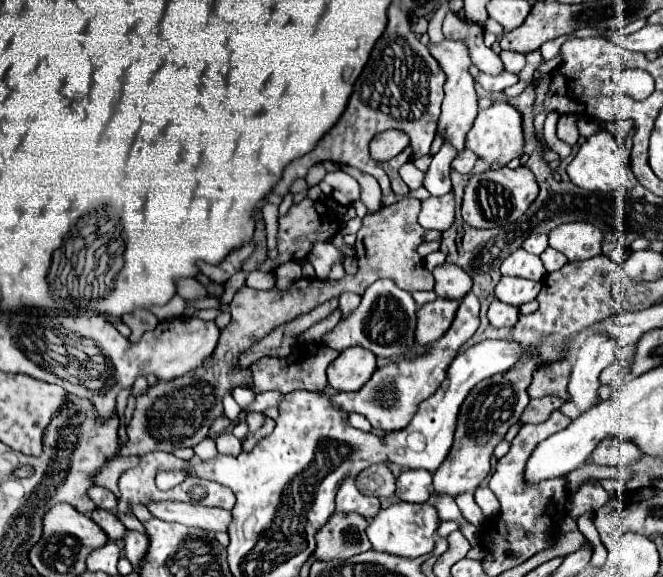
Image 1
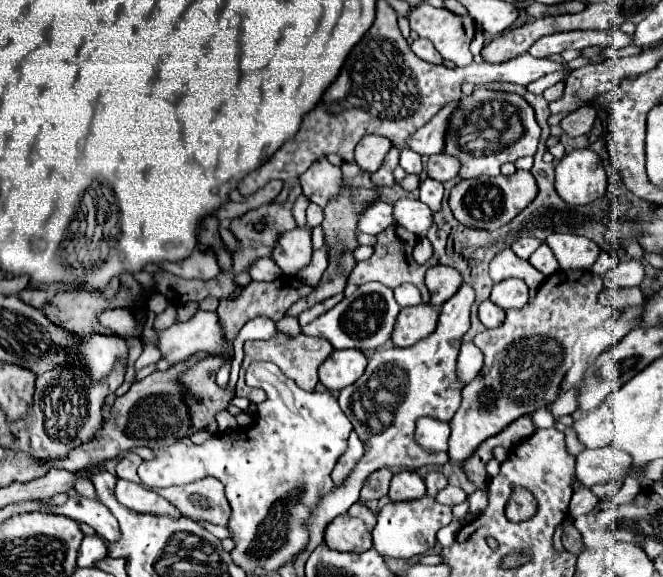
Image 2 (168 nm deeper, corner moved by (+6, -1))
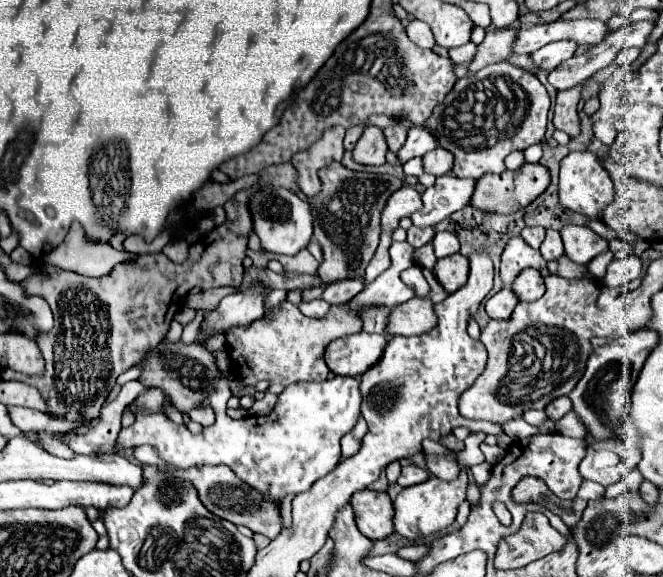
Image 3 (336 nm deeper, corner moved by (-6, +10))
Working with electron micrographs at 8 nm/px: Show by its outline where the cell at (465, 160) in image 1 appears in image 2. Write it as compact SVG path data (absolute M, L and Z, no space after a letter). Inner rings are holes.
M432 155L428 161L428 175L432 179L438 181L448 181L448 179L456 179L460 171L460 163L456 163L456 159L452 159L452 155Z

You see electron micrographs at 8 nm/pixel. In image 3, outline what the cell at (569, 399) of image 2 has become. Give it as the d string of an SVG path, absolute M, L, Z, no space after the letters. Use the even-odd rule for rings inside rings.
M560 396L560 398L552 400L552 404L546 406L546 416L548 416L548 420L560 420L570 410L572 410L570 398L568 396Z

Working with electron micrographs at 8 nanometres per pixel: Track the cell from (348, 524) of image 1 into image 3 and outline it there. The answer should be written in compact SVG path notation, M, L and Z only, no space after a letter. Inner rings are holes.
M360 490L352 496L358 530L370 540L382 540L394 532L394 506L388 492Z

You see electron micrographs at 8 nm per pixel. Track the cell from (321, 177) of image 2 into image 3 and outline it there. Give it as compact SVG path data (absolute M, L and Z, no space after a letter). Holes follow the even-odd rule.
M344 126L328 128L320 136L320 142L312 144L304 152L296 152L296 156L292 158L292 166L298 172L298 188L306 196L316 196L320 192L320 188L322 188L320 178L318 178L318 170L332 164L332 162L342 160L344 132L346 132Z

